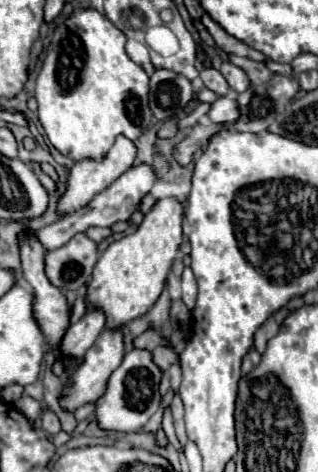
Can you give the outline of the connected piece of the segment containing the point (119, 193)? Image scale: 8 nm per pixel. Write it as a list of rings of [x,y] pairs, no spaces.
[[[135,165],[131,167],[127,173],[123,173],[115,183],[111,183],[105,191],[97,193],[85,207],[77,209],[75,213],[71,215],[63,215],[57,223],[53,225],[47,225],[43,229],[37,231],[37,239],[41,241],[41,245],[47,249],[47,251],[53,251],[61,245],[65,245],[73,235],[77,233],[83,233],[85,229],[97,225],[97,227],[111,227],[115,221],[127,221],[131,213],[137,211],[139,207],[139,201],[141,197],[151,189],[151,185],[155,183],[155,173],[149,165]]]

